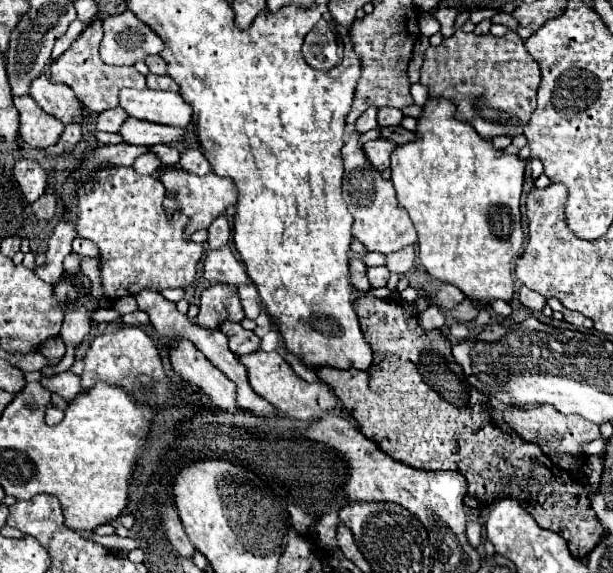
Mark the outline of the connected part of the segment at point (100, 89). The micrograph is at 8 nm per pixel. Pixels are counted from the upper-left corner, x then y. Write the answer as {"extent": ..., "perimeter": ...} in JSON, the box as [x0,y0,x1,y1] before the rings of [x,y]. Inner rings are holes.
{"extent":[49,21,145,113],"perimeter":[[[91,21],[85,27],[85,31],[79,35],[79,39],[59,59],[53,59],[51,69],[49,69],[49,79],[53,83],[63,83],[63,85],[71,87],[75,97],[83,103],[83,107],[93,113],[115,109],[119,105],[119,91],[123,87],[145,89],[145,75],[137,73],[135,67],[111,67],[101,61],[101,57],[99,57],[101,37],[103,37],[101,23]]]}

